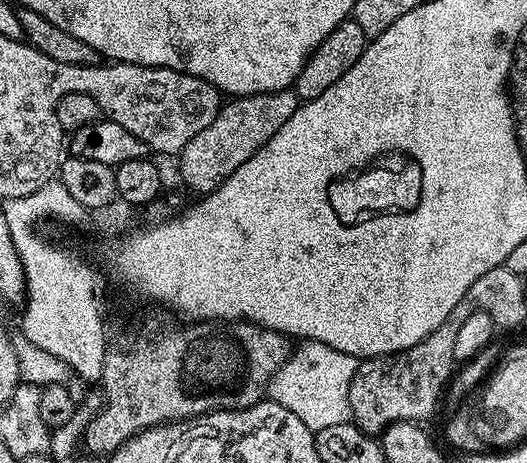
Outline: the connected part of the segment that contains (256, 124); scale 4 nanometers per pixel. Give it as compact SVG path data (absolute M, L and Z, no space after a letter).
M295 90L275 91L261 95L242 95L232 97L221 106L219 113L202 129L202 133L190 137L179 153L180 179L195 193L215 191L242 165L242 161L250 161L286 121L296 112L298 100Z

